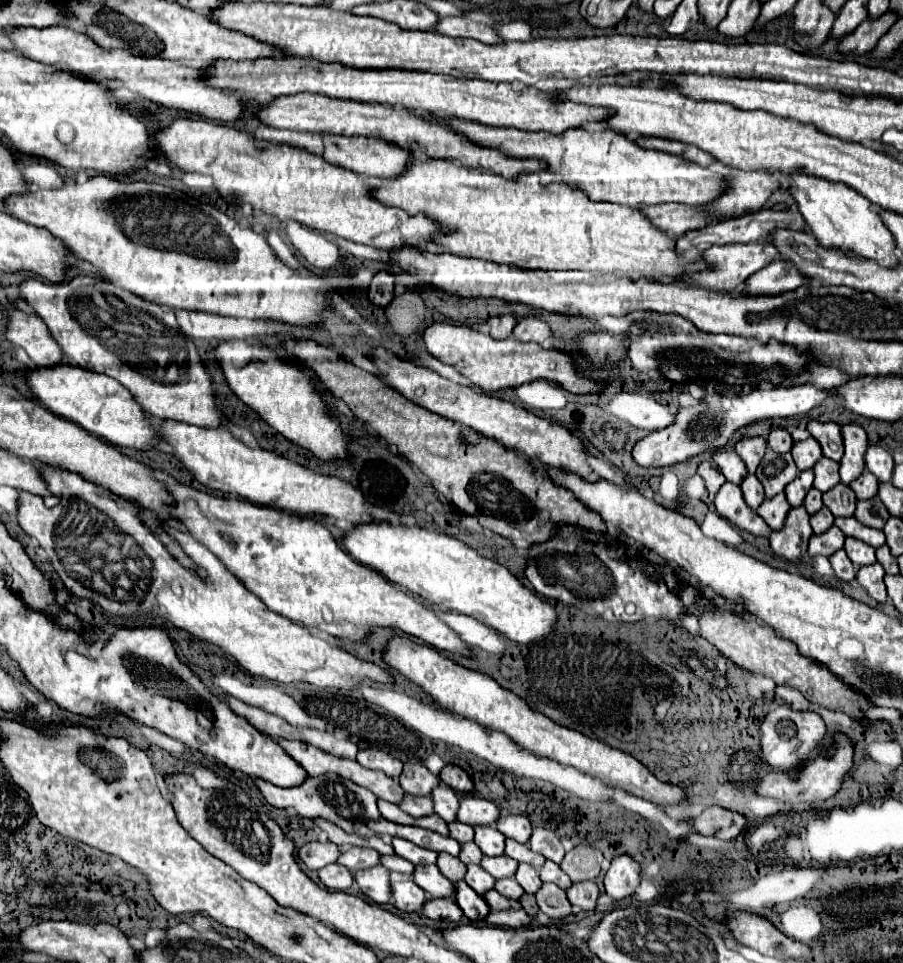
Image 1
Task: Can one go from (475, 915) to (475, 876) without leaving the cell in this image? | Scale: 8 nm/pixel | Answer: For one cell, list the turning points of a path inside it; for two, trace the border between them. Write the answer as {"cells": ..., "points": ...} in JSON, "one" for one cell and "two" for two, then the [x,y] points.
{"cells":"two","points":[[464,880],[474,891],[476,891],[478,895],[482,896]]}

